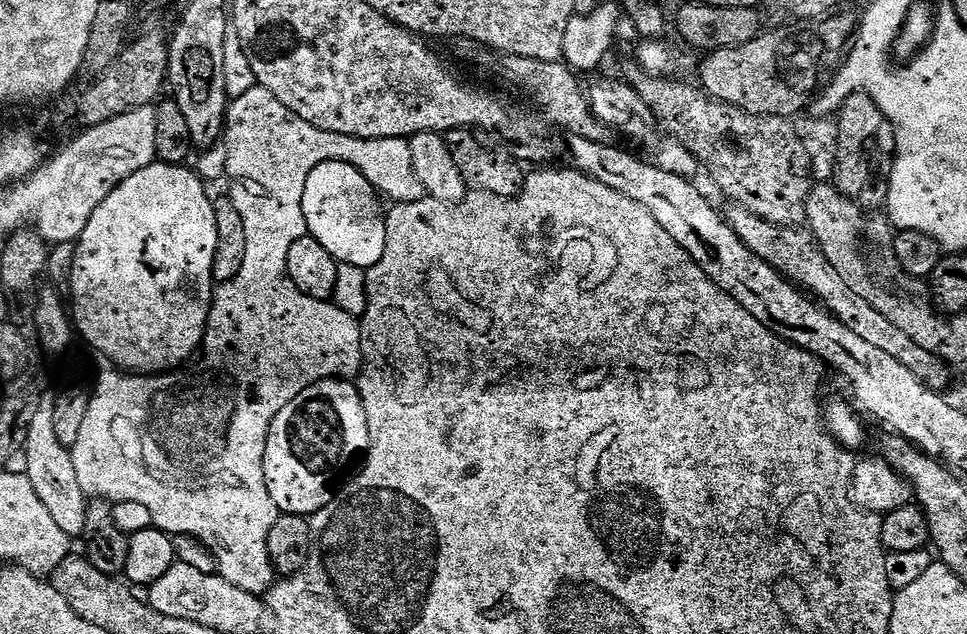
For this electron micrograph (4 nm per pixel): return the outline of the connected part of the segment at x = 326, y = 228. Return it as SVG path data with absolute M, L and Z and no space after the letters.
M322 162L308 179L306 215L308 231L322 242L337 264L349 264L370 269L386 250L385 205L380 205L381 193L354 166L346 162Z

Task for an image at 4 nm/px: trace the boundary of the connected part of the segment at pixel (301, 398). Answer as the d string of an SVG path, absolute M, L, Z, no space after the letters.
M323 380L298 394L274 418L266 442L264 473L281 513L310 518L325 508L361 467L370 447L360 389L346 380Z

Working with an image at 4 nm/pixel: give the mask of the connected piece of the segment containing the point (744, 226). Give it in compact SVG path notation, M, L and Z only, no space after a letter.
M732 204L729 209L729 212L726 212L726 219L733 228L734 234L754 254L762 258L762 261L776 268L780 275L791 281L792 284L807 289L823 307L838 318L838 322L842 322L842 326L854 330L854 334L858 334L858 338L863 338L865 342L873 344L877 350L890 354L890 358L894 358L894 362L902 362L902 366L906 366L906 370L910 370L910 374L919 378L927 388L944 390L948 380L950 381L950 372L944 361L939 360L934 354L930 354L930 350L922 350L922 346L918 346L918 342L914 342L914 338L910 338L910 334L906 334L900 327L894 326L894 322L890 322L890 318L878 314L878 310L874 310L874 306L870 306L870 302L866 302L866 298L854 294L854 290L850 290L850 286L846 286L846 282L842 282L838 270L834 270L834 266L830 266L826 254L822 254L820 245L816 243L816 237L807 227L781 228L778 224L771 224L758 218L758 214L746 210L740 204Z

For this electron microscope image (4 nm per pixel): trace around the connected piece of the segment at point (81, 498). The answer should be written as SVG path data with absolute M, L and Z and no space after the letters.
M44 402L40 405L34 422L30 423L29 437L26 438L23 451L26 454L27 476L59 529L64 530L71 538L83 537L90 497L84 493L82 486L78 486L78 473L74 471L74 458L70 449L58 442L51 403Z

